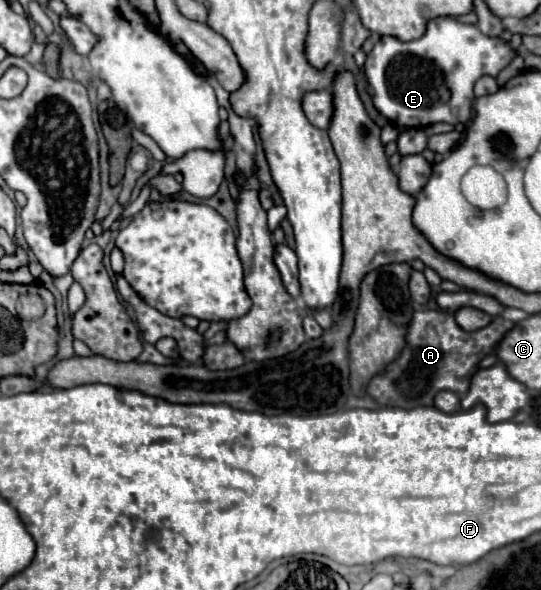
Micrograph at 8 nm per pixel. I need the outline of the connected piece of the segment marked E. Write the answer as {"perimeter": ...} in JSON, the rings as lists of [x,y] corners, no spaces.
{"perimeter":[[[438,18],[430,20],[426,26],[426,32],[418,40],[400,42],[392,36],[382,36],[382,40],[372,48],[372,52],[366,58],[364,64],[364,76],[368,84],[374,90],[372,102],[374,108],[388,118],[394,126],[410,126],[410,128],[426,128],[436,122],[448,122],[448,124],[466,124],[472,118],[472,100],[474,82],[484,76],[498,76],[502,68],[510,64],[510,60],[516,56],[512,52],[510,44],[502,42],[500,38],[484,36],[476,26],[462,24],[456,18]]]}

